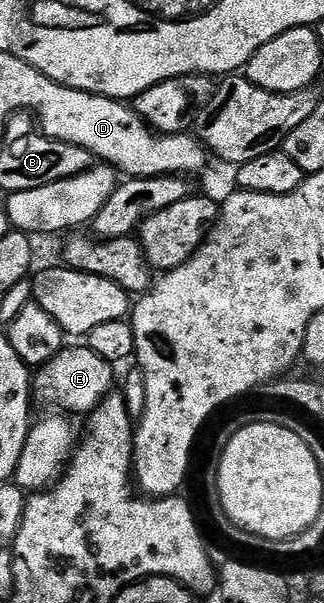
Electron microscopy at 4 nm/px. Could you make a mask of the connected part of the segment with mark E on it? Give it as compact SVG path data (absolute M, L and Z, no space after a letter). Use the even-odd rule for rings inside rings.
M66 346L61 349L51 362L42 364L36 369L33 377L33 398L38 405L46 404L46 409L60 410L65 414L74 414L73 412L82 412L88 414L98 408L105 397L114 391L113 384L114 365L108 364L95 350L88 346L81 348L72 348Z

